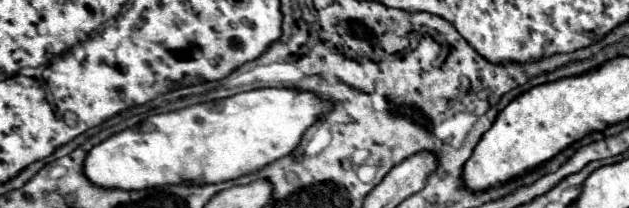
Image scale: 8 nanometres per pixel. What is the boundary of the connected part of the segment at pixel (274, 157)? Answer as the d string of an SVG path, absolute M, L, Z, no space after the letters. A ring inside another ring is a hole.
M252 89L252 91L244 91L238 95L232 95L228 99L220 99L220 101L210 101L210 103L198 103L180 111L172 111L172 113L162 113L158 115L158 131L156 129L140 129L140 127L132 127L132 129L124 129L116 135L112 135L110 139L102 141L100 145L92 147L88 151L88 157L84 159L84 175L88 177L88 181L92 181L94 185L100 185L102 189L128 189L128 191L136 191L136 189L150 189L150 187L160 187L160 185L214 185L214 183L224 183L242 175L250 175L256 173L260 169L264 169L266 165L270 165L272 161L278 161L280 157L286 157L288 153L292 153L296 149L296 145L300 143L302 133L326 111L332 109L332 103L314 95L314 93L302 93L296 89Z

